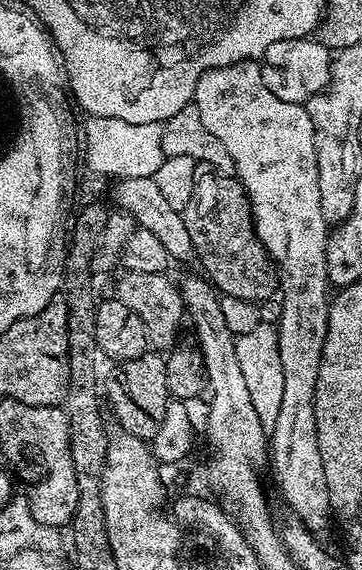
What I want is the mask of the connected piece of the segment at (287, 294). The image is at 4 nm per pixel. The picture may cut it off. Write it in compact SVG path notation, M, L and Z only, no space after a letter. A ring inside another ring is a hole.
M255 59L238 61L225 67L211 68L201 75L195 88L193 104L201 115L201 123L219 141L230 164L235 165L234 176L247 191L251 202L251 215L255 236L263 244L270 260L279 264L279 285L283 288L283 310L277 320L279 354L285 387L281 390L281 411L269 427L269 469L275 472L275 485L283 501L292 509L293 517L314 535L321 534L327 524L332 524L333 514L321 453L317 447L317 417L315 415L315 384L327 338L329 312L329 282L327 279L327 238L329 227L321 215L321 187L317 187L317 151L315 128L306 108L297 103L277 99L263 82L260 62Z

